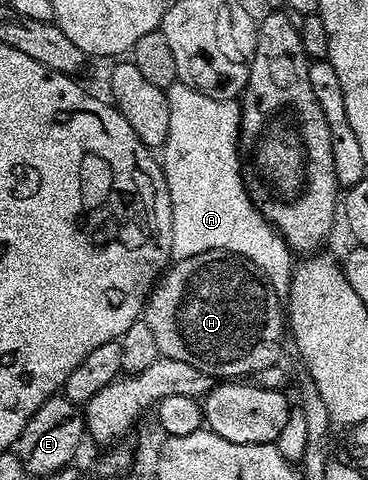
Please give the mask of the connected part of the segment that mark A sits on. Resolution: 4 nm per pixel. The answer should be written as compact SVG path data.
M182 82L171 84L165 91L169 102L169 138L161 149L161 167L171 199L172 257L178 261L206 251L227 251L244 256L261 270L273 291L280 298L285 298L291 289L293 253L281 233L255 209L243 182L239 147L240 105L235 100L206 96Z

